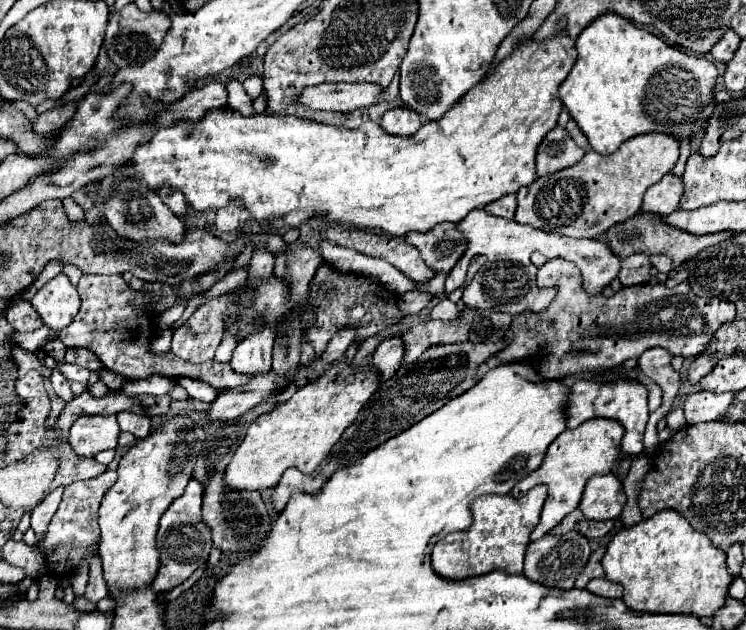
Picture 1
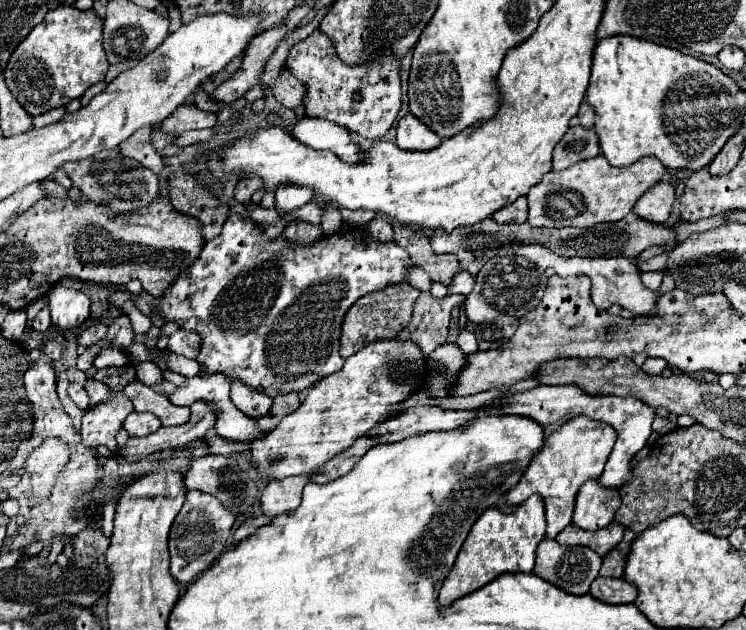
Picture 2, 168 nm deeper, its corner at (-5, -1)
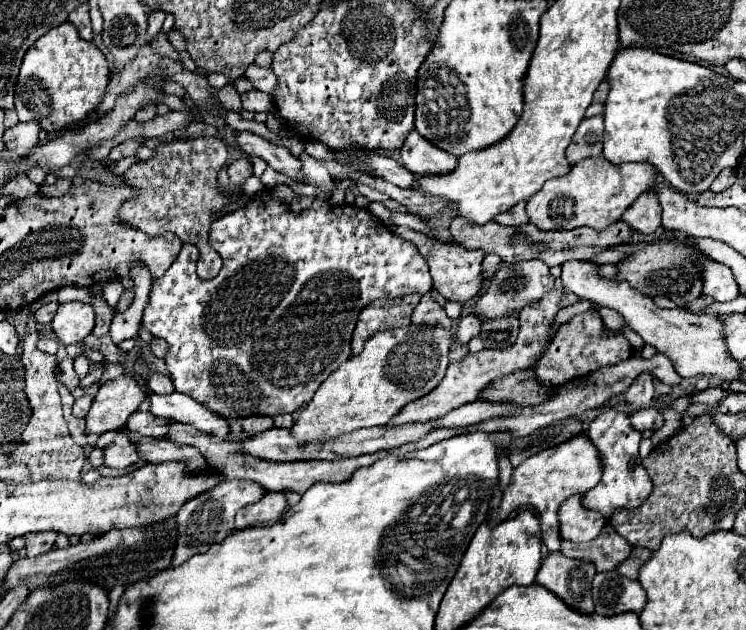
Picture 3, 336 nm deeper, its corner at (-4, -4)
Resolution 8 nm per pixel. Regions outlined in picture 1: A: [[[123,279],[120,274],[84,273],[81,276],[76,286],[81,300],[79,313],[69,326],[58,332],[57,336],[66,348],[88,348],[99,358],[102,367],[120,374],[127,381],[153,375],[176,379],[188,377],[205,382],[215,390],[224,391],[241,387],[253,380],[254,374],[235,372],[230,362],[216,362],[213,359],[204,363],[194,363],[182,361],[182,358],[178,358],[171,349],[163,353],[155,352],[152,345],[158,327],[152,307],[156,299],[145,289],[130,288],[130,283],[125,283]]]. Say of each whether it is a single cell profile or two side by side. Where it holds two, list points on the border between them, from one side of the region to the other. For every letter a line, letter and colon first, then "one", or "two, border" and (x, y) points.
A: one

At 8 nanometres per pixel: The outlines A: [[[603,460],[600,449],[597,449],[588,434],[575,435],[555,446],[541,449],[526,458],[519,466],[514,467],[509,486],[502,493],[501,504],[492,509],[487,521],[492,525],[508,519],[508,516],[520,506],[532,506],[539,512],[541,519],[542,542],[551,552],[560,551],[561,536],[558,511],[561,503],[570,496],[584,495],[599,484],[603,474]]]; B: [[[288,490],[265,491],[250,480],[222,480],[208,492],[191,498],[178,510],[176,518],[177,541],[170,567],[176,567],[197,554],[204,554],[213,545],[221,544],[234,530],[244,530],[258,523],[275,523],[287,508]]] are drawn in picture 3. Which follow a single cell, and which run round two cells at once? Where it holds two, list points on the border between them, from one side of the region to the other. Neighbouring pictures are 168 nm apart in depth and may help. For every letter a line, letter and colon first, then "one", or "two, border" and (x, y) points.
A: one
B: two, border (266, 491), (260, 499), (248, 503), (234, 516), (234, 527), (236, 529)

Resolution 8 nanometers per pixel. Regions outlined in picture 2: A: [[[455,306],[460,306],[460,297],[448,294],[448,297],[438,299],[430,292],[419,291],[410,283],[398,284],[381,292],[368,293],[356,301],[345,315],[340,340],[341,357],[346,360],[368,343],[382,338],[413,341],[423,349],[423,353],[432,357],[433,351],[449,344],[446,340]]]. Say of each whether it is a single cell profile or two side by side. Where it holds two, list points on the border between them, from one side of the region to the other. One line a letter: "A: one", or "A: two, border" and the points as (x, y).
A: two, border (421, 292), (414, 301), (409, 320), (397, 337)

